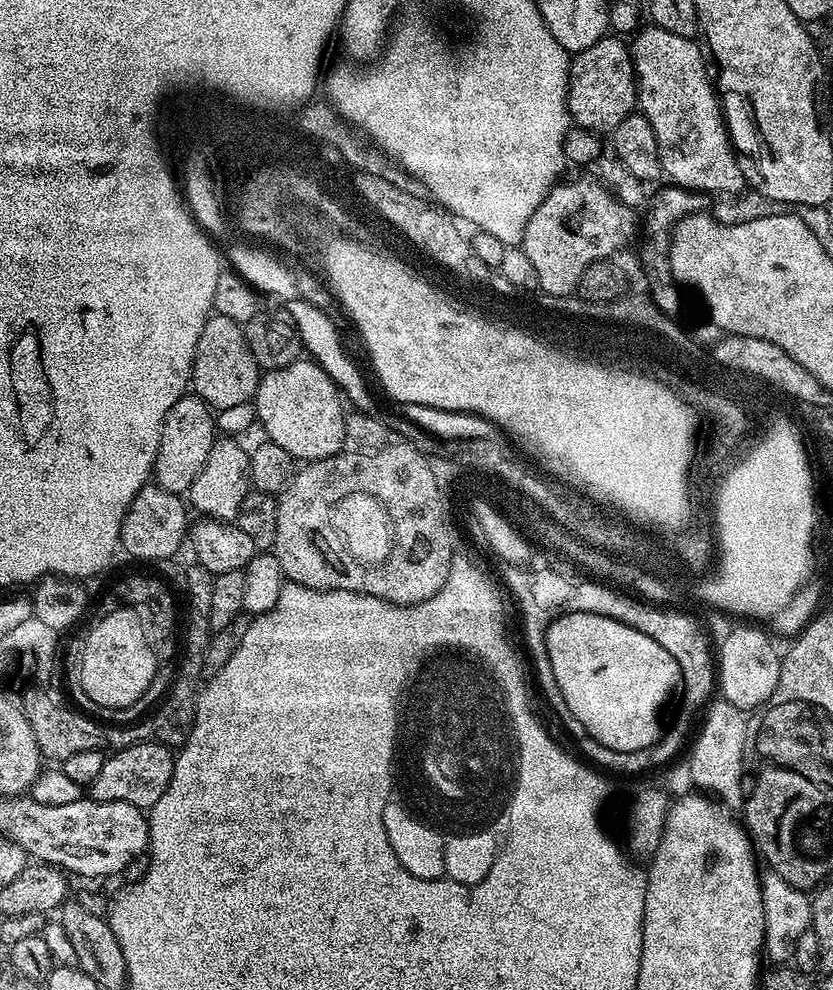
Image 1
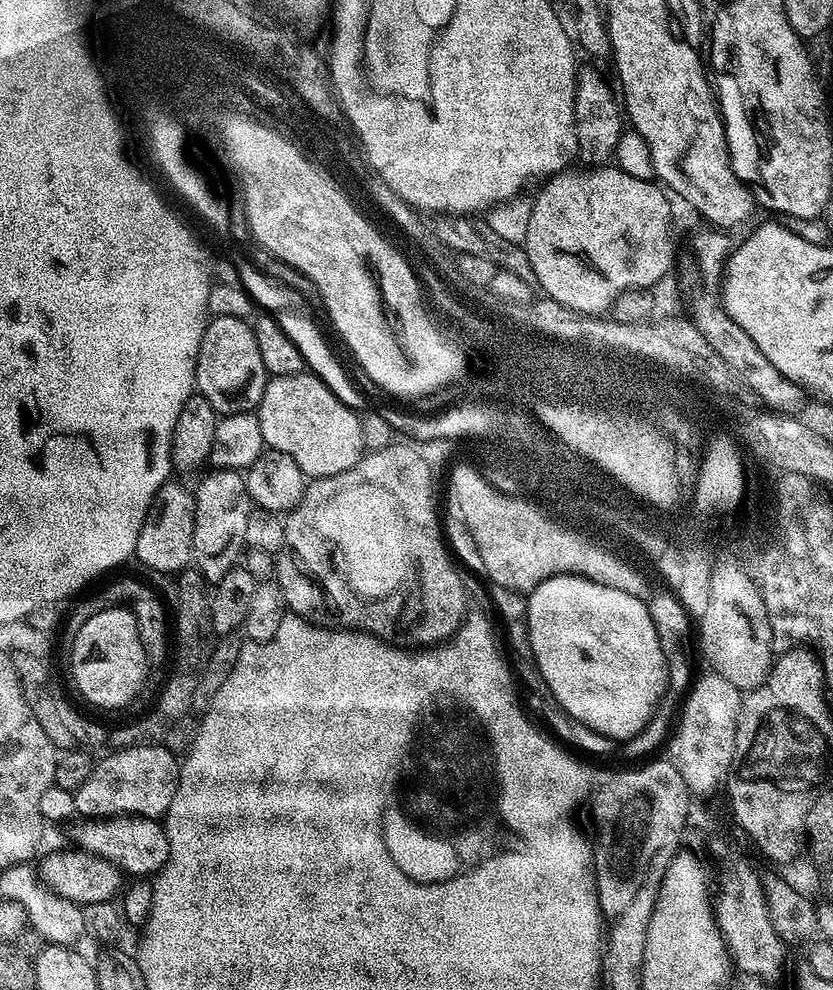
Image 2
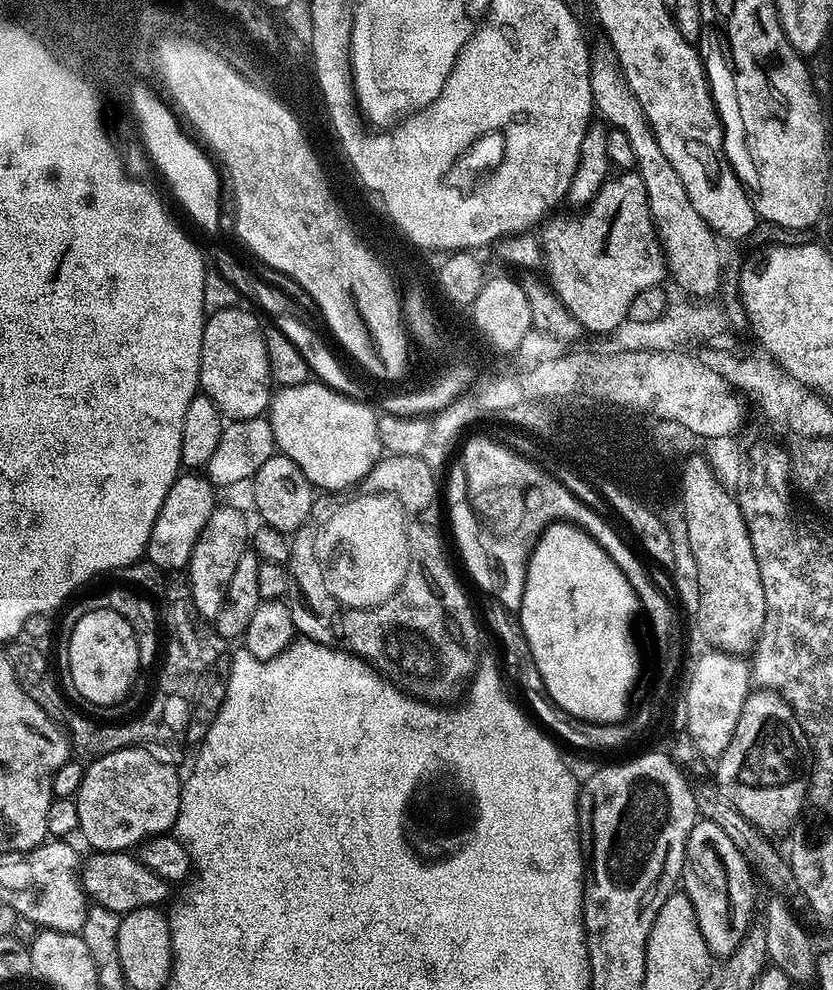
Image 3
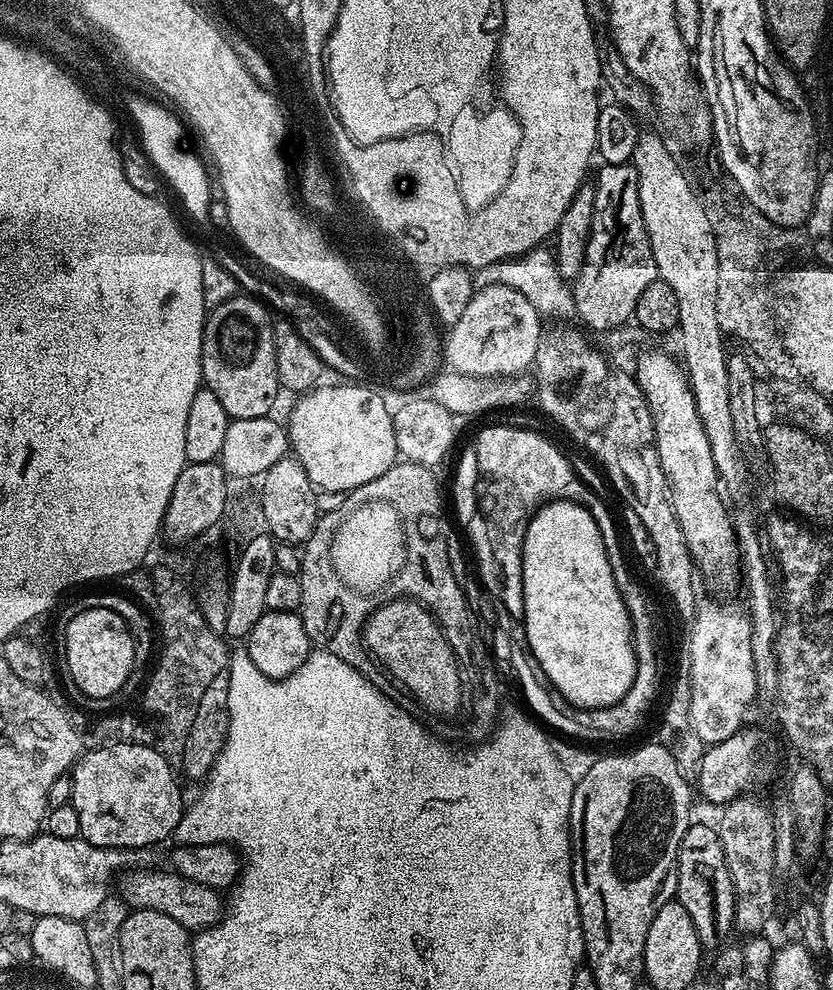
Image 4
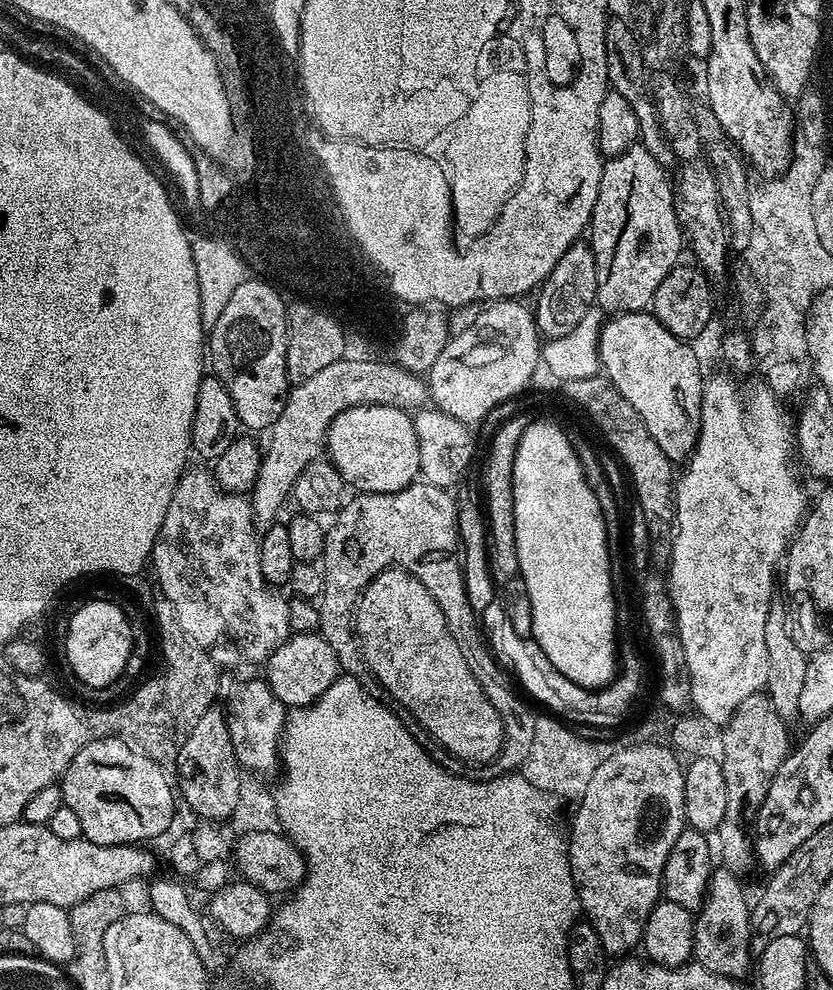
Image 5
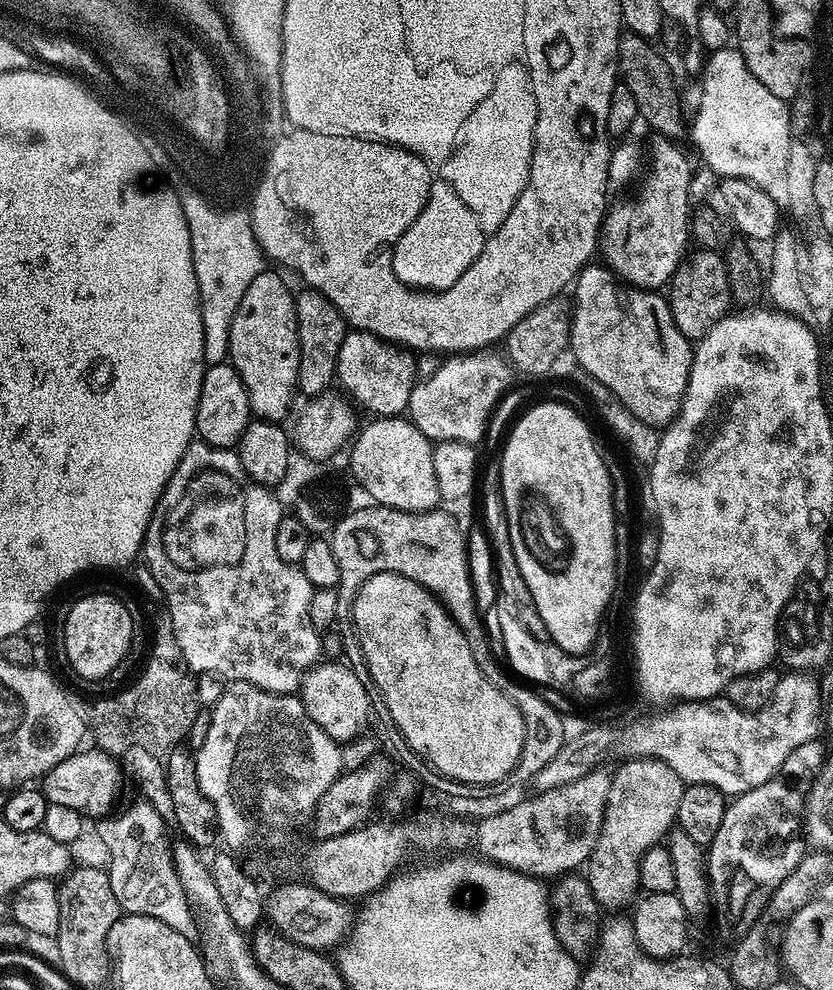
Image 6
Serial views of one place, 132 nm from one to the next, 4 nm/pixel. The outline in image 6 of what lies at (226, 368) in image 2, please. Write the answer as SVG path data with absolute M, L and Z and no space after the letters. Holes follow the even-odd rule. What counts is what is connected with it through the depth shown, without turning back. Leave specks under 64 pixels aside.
M265 270L250 282L234 318L230 322L228 360L238 370L246 388L252 416L269 422L284 422L293 411L292 395L297 395L300 343L296 329L296 298L273 270Z

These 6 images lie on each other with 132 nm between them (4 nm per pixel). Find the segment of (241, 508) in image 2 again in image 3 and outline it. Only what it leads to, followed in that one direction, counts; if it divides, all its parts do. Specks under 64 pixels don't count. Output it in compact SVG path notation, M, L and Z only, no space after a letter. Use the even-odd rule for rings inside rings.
M219 507L212 511L206 526L199 535L191 552L191 561L186 569L186 579L191 586L192 601L198 612L207 620L214 620L224 604L228 582L238 559L247 551L250 540L250 524L234 510Z

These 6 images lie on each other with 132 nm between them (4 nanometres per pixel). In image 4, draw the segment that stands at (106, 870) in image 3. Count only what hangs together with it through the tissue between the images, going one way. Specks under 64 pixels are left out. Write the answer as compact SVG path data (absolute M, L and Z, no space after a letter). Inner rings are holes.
M136 870L125 871L118 880L118 895L127 902L129 909L158 910L158 914L166 914L166 918L174 918L174 922L178 922L189 930L214 926L226 911L225 897L215 888L202 886L198 882L190 882L190 878L182 878L177 872L171 870L165 870L165 872L132 871Z

